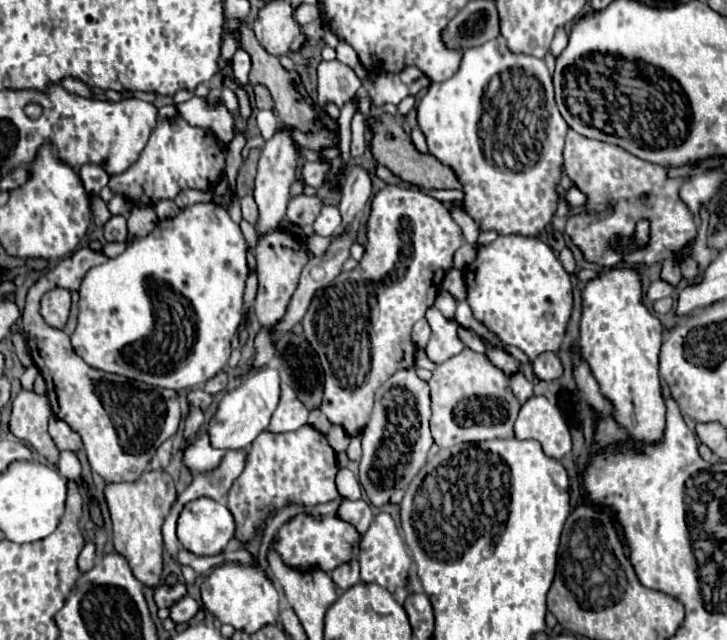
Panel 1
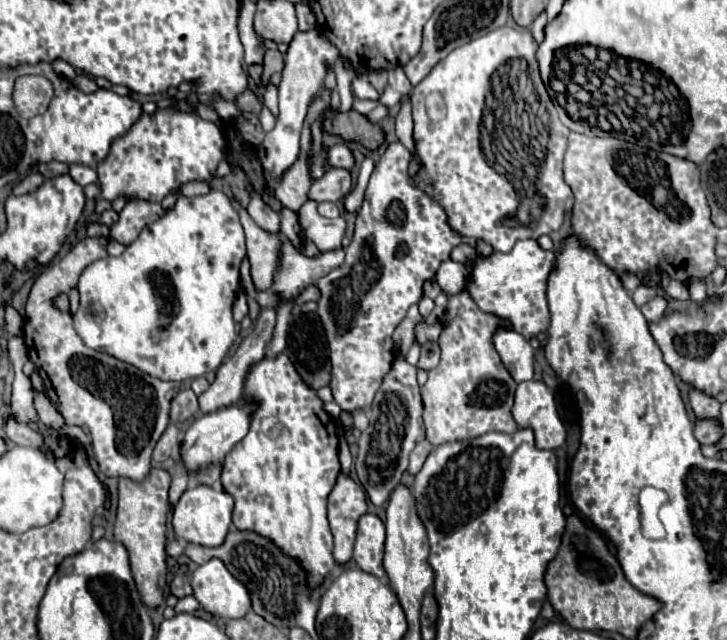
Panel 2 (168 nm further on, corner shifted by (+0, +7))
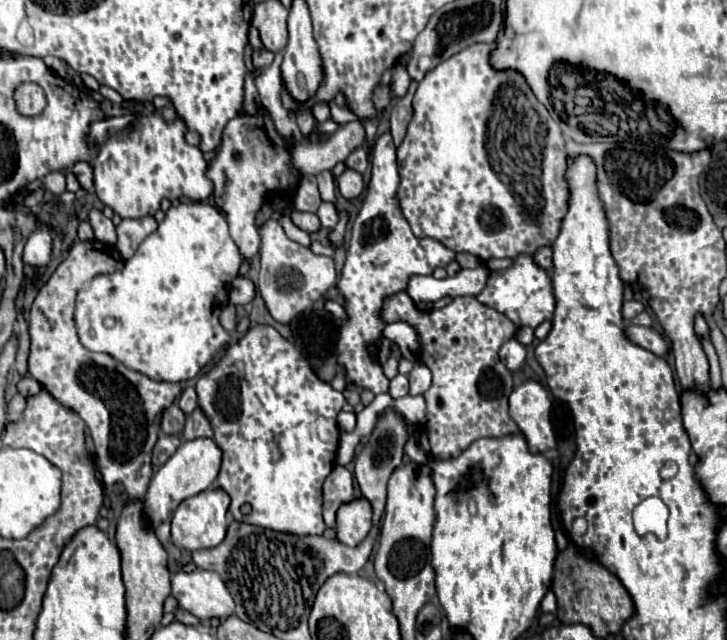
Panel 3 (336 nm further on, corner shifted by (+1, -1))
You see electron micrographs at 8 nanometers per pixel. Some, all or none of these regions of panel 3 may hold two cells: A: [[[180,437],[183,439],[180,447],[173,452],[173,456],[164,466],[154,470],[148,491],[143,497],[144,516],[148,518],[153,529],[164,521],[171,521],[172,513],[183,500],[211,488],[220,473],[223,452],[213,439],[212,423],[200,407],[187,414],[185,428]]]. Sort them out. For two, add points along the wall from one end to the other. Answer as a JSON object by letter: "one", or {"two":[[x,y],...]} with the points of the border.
{"A":{"two":[[212,437],[198,436],[183,440]]}}

